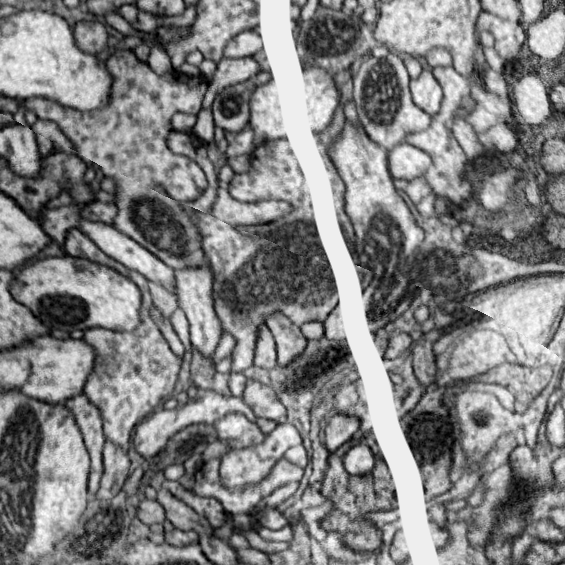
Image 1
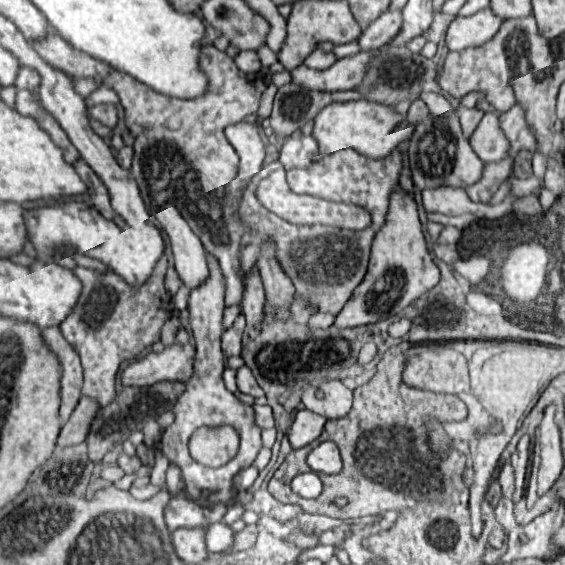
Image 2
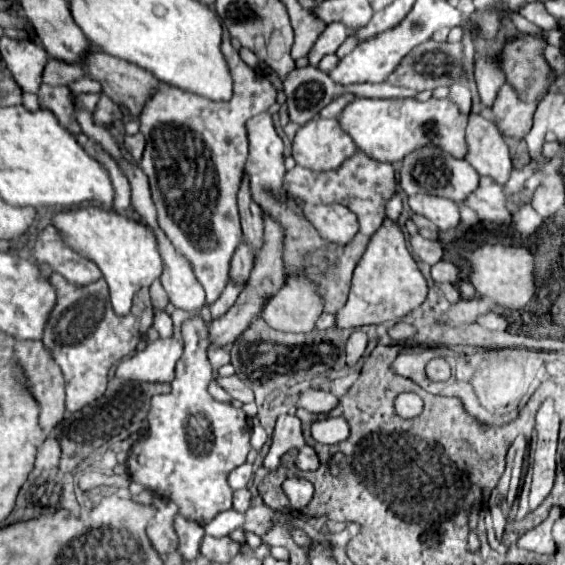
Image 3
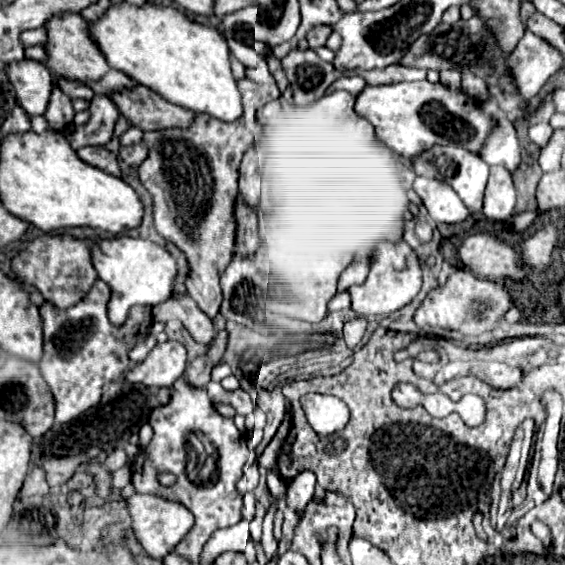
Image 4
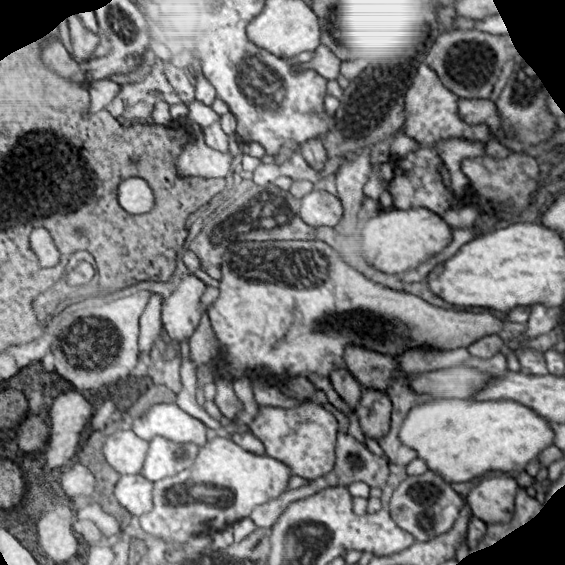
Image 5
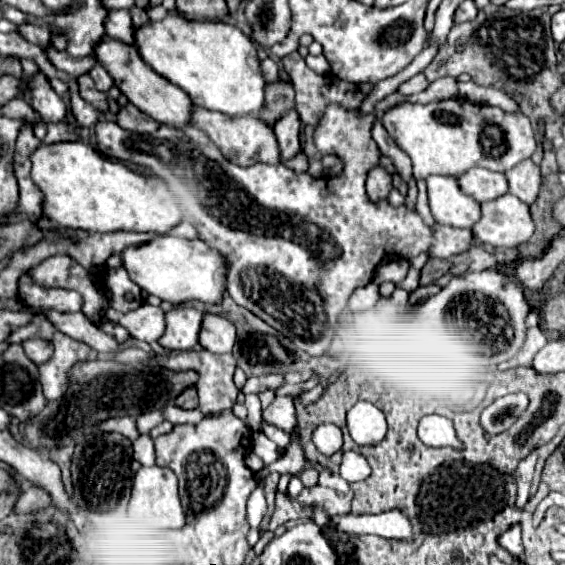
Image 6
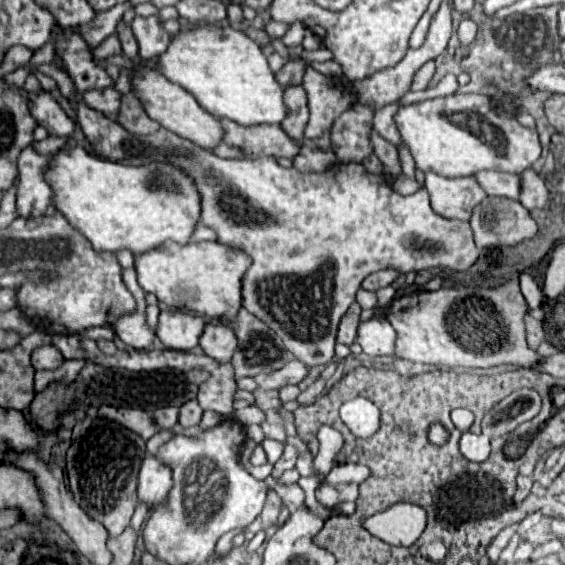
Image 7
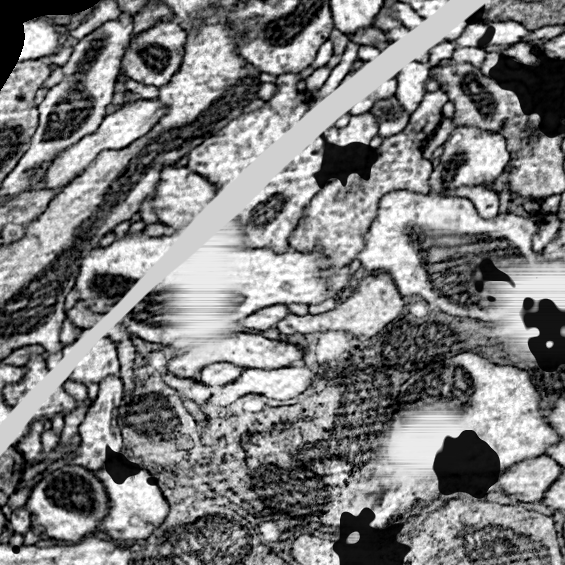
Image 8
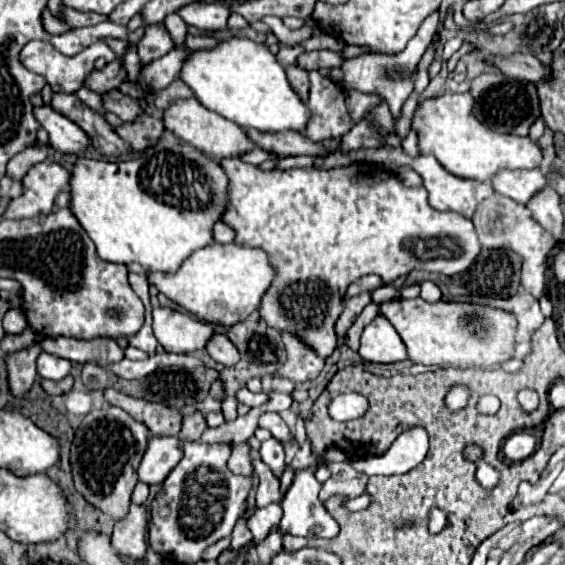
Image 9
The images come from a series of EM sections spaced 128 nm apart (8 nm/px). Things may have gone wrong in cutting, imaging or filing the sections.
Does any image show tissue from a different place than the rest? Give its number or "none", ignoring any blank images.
8

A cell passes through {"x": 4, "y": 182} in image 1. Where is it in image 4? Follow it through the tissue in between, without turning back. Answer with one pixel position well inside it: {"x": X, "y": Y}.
{"x": 104, "y": 117}

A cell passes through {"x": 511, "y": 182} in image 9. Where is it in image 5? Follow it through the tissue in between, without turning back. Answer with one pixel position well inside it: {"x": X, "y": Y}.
{"x": 164, "y": 458}

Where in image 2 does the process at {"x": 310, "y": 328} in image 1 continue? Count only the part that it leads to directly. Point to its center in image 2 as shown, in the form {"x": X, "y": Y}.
{"x": 318, "y": 321}

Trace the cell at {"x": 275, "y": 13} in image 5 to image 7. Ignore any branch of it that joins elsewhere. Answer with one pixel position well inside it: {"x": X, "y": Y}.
{"x": 155, "y": 483}

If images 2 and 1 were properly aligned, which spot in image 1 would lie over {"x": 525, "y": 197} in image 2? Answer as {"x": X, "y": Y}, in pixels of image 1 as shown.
{"x": 485, "y": 136}

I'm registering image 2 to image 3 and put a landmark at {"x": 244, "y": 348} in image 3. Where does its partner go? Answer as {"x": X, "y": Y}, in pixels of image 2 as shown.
{"x": 256, "y": 343}

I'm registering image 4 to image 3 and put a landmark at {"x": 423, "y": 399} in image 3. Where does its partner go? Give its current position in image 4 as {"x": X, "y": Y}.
{"x": 424, "y": 385}

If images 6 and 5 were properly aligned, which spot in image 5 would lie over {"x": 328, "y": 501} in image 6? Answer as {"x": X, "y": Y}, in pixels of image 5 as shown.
{"x": 136, "y": 114}

